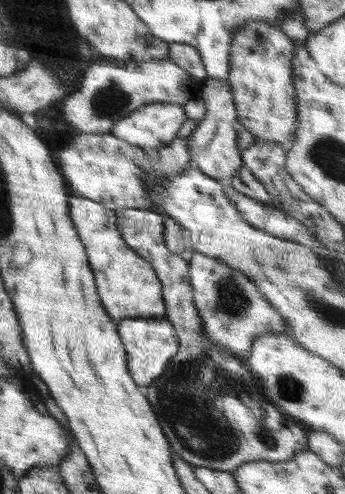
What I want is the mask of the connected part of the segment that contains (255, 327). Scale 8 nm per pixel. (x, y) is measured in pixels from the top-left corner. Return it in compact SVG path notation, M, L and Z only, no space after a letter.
M194 253L189 261L193 304L202 320L205 336L245 360L251 343L263 333L289 333L284 318L263 298L257 287L241 271L215 257Z

